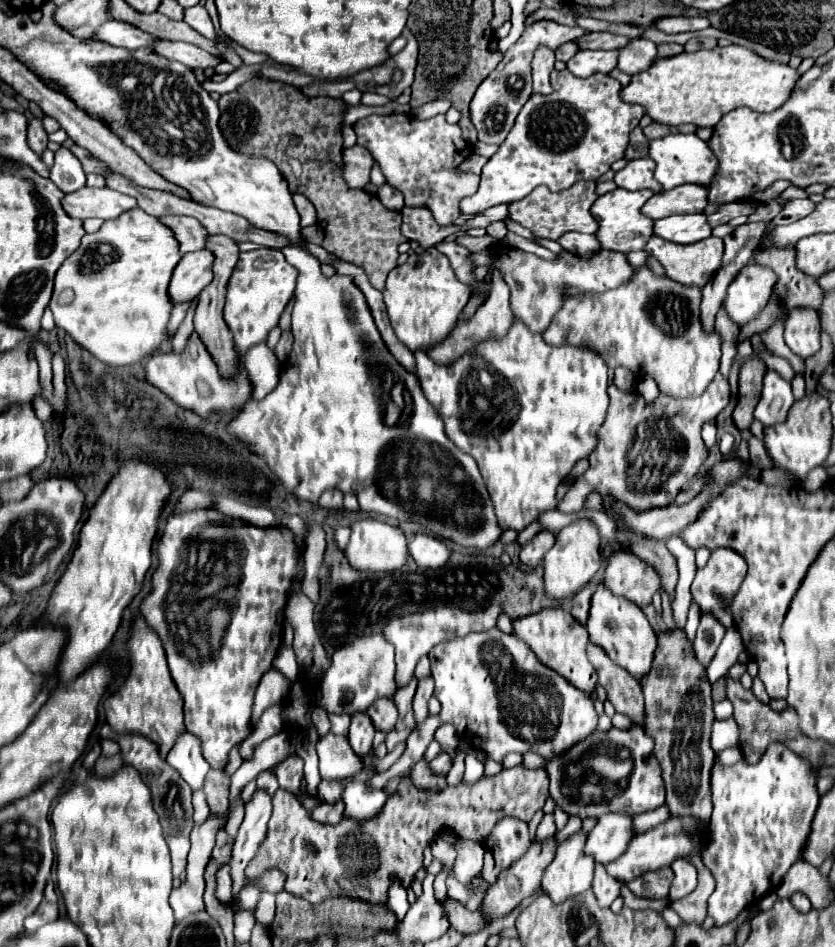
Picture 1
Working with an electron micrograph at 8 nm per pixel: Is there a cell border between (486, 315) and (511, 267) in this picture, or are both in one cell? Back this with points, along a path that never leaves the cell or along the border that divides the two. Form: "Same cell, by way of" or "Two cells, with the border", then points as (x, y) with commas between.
Two cells, with the border (491, 270), (496, 268), (500, 269), (502, 275), (504, 276), (505, 282), (509, 285), (510, 307), (511, 310), (514, 312), (513, 317)

